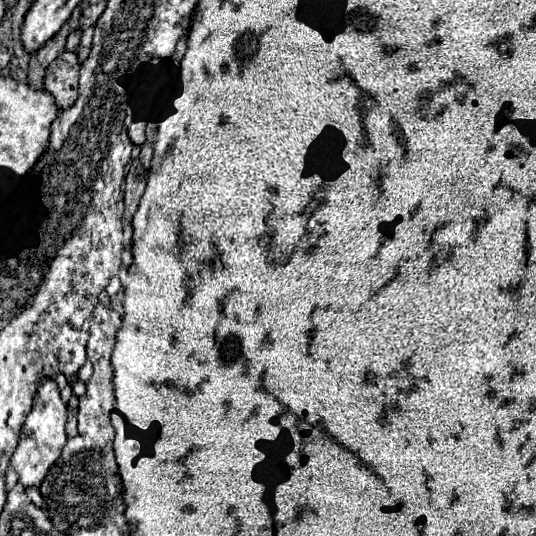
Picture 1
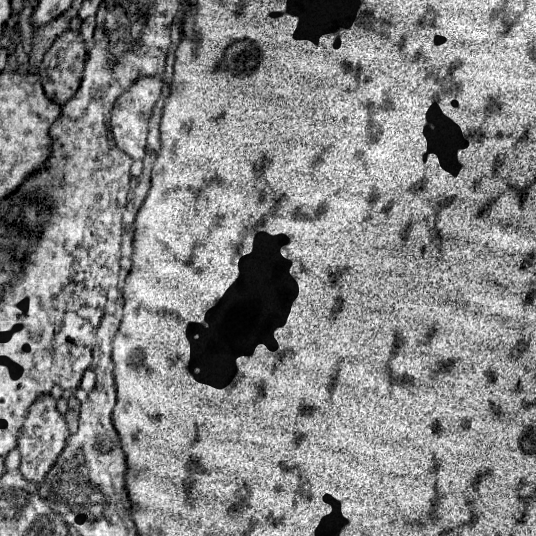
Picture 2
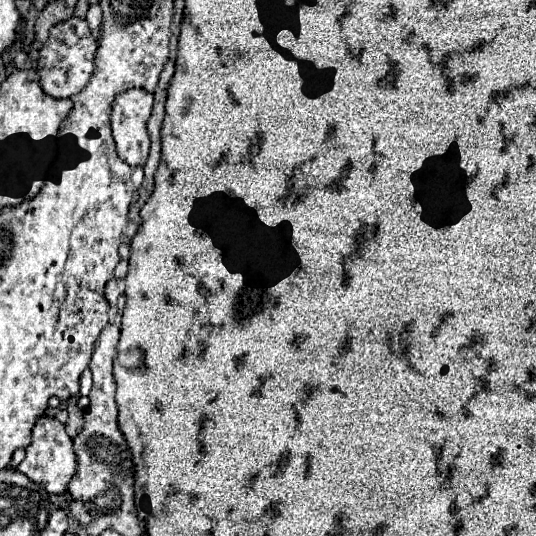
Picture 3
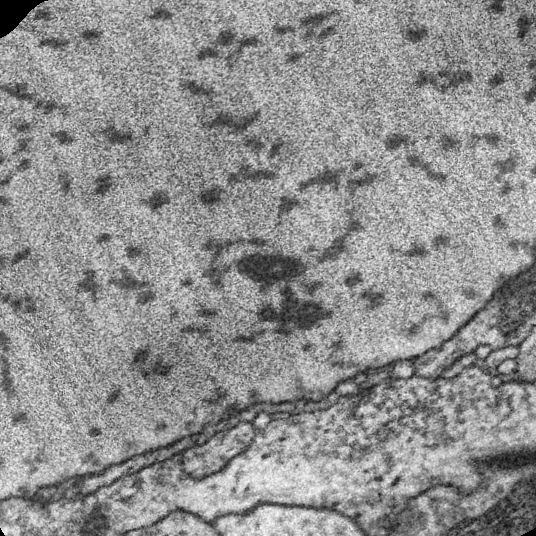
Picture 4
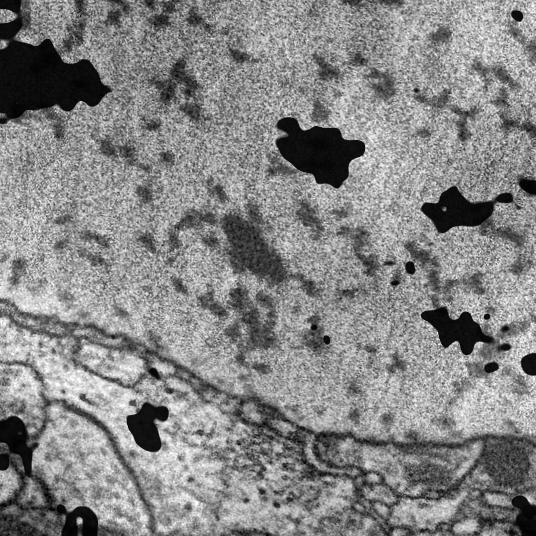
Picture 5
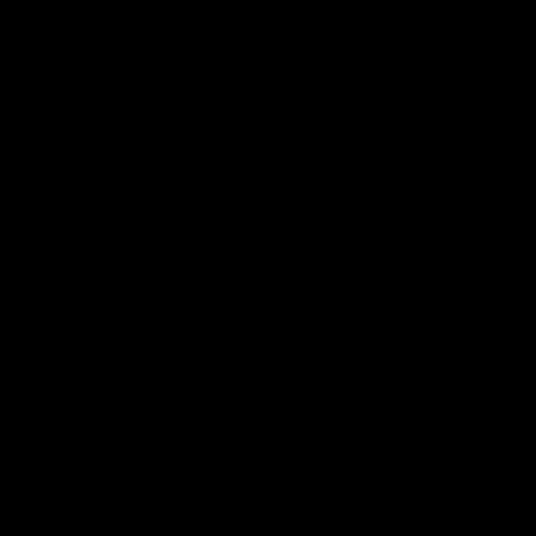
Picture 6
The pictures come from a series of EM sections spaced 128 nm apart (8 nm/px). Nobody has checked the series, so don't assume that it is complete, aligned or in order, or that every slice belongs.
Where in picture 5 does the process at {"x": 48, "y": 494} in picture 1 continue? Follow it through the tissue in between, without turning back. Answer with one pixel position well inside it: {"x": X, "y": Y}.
{"x": 415, "y": 470}

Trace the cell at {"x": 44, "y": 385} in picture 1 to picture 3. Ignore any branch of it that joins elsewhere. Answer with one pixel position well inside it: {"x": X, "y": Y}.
{"x": 50, "y": 461}

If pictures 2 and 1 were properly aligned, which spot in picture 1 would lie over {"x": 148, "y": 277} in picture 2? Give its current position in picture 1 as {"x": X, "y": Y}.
{"x": 148, "y": 282}

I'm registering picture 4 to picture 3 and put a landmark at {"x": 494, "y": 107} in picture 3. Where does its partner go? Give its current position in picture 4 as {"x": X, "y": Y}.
{"x": 15, "y": 153}

